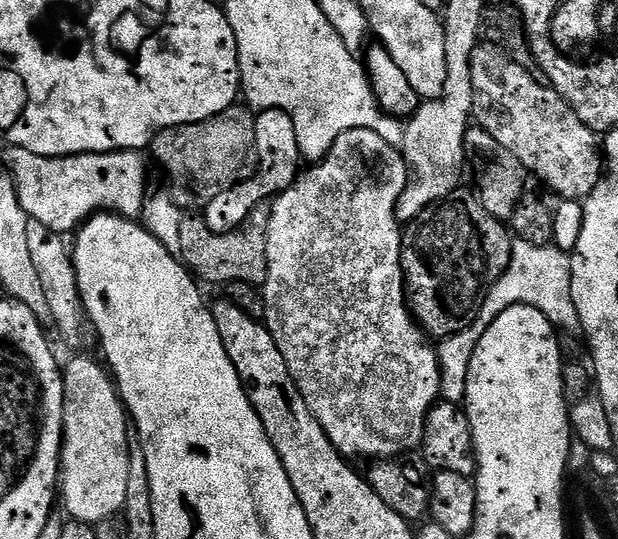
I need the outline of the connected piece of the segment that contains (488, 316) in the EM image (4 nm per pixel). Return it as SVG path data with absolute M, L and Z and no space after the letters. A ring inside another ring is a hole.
M515 239L512 244L512 257L508 263L508 269L496 280L485 293L483 302L480 304L479 312L474 318L474 322L466 330L454 334L449 340L443 341L438 348L438 359L440 361L440 396L447 403L463 405L466 394L466 382L470 374L470 358L474 358L474 350L486 330L493 324L498 314L515 304L529 305L536 308L540 313L546 314L546 318L557 329L580 328L578 310L574 306L572 297L572 257L561 248L546 245L531 245L530 242Z

